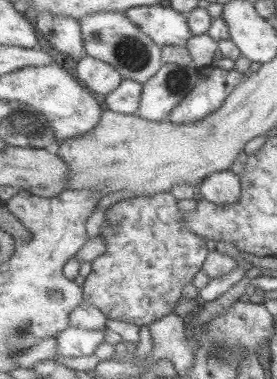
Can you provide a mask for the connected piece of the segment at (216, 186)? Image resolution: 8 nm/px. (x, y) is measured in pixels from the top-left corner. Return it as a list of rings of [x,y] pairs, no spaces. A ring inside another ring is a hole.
[[[231,170],[219,171],[201,183],[203,198],[217,205],[235,205],[241,199],[241,179]]]

